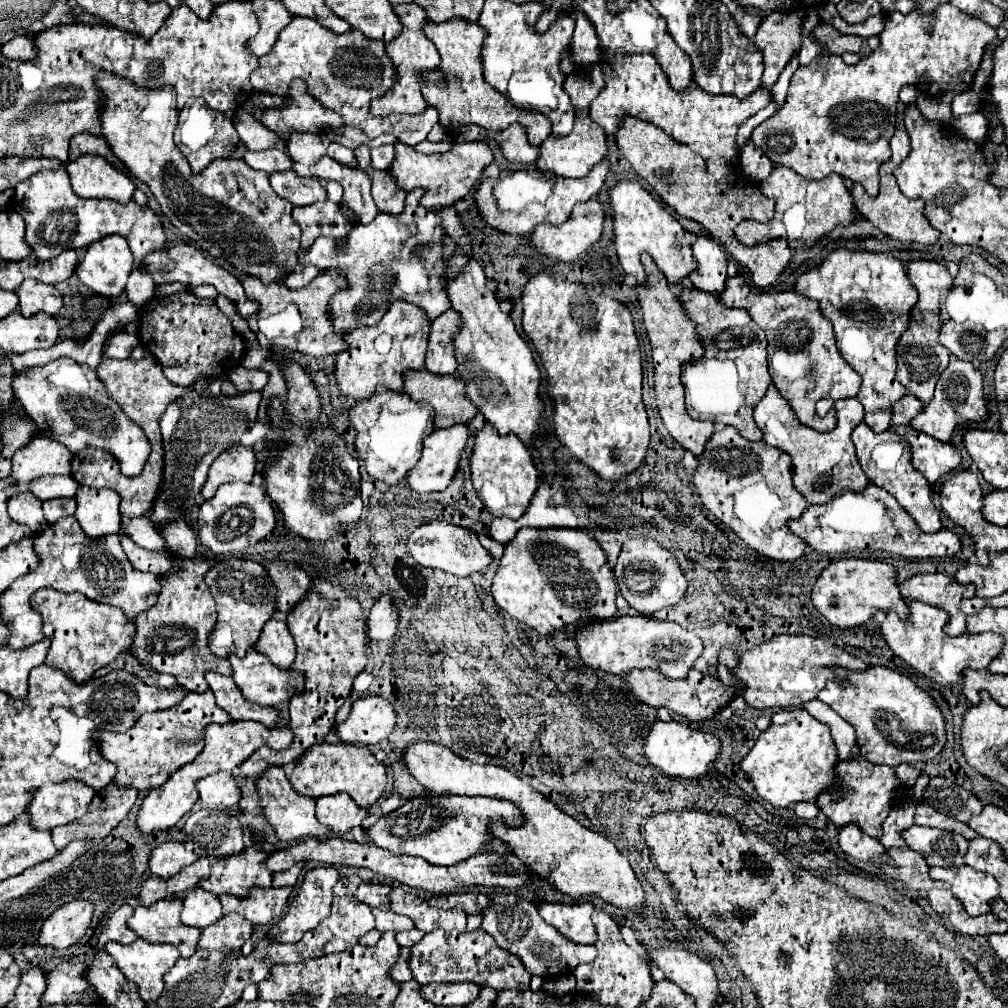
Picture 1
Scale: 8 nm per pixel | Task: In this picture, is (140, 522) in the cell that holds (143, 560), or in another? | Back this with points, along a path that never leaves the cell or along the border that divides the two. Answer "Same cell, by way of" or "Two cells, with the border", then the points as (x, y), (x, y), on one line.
Two cells, with the border (123, 533), (128, 534), (130, 538), (133, 541), (136, 541), (141, 547), (143, 547), (143, 549), (168, 554)

